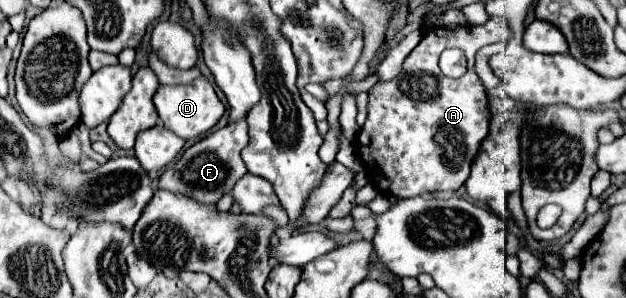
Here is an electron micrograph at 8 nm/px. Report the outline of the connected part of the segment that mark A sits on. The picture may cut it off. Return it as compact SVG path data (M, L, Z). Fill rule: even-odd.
M489 19L485 25L469 25L457 31L447 29L431 29L423 41L415 47L415 51L405 59L403 71L399 77L377 83L369 89L369 113L367 121L357 137L357 151L371 175L377 181L377 187L385 193L393 193L395 197L417 197L437 191L457 191L469 177L471 161L475 159L481 141L489 133L489 109L487 95L481 79L475 73L475 53L483 45L495 43L501 39L501 27ZM447 47L463 49L469 59L469 69L459 79L449 79L439 69L439 55Z

